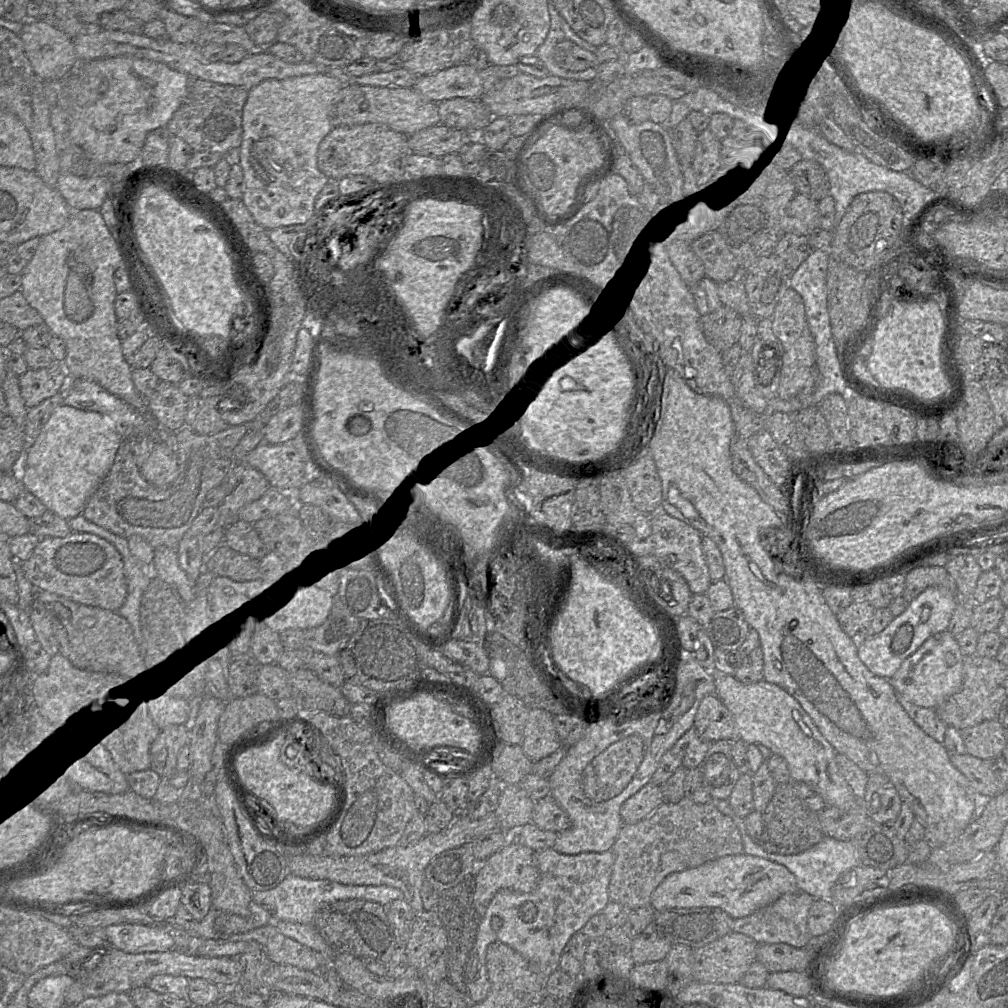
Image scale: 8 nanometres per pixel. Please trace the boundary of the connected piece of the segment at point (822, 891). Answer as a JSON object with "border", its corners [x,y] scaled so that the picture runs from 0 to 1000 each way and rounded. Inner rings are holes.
{"border":[[[706,793],[704,795],[715,807],[724,811],[731,819],[737,836],[737,846],[751,849],[780,860],[789,870],[791,882],[808,892],[825,893],[825,881],[831,871],[851,859],[850,843],[845,833],[830,833],[817,829],[816,832],[802,843],[789,848],[773,848],[760,845],[751,834],[747,833],[740,822],[738,812],[730,809],[722,794]]]}

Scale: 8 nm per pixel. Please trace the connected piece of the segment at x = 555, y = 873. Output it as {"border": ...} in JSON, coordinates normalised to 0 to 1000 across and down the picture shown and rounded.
{"border":[[[550,841],[531,845],[531,857],[536,866],[532,882],[526,886],[513,886],[504,882],[494,884],[478,910],[470,940],[467,942],[460,961],[460,974],[466,994],[475,995],[485,985],[482,943],[487,936],[494,934],[504,938],[517,946],[526,955],[529,962],[541,971],[555,961],[557,946],[566,930],[575,925],[588,909],[597,906],[605,895],[603,881],[609,855],[610,849],[606,843],[598,846],[571,848],[557,847]]]}

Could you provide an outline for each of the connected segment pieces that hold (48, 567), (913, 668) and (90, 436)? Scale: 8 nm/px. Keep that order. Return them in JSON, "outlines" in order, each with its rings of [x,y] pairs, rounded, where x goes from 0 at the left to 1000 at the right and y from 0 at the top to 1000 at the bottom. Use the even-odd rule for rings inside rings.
{"outlines":[[[[91,529],[41,533],[29,555],[21,561],[36,585],[46,585],[79,599],[116,607],[126,591],[120,550],[111,539]]],[[[938,624],[924,630],[896,656],[882,676],[889,688],[893,688],[906,698],[929,703],[953,683],[956,655],[957,651],[952,645],[948,632]]],[[[61,401],[51,410],[31,444],[23,446],[17,455],[20,477],[49,507],[70,515],[82,510],[87,495],[108,469],[120,438],[108,413]]]]}

